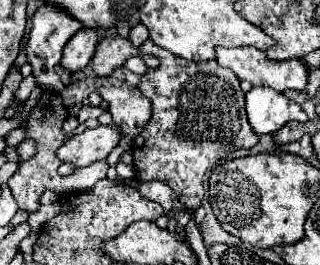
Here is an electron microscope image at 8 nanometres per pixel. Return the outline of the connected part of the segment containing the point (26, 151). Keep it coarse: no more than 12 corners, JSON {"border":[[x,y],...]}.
{"border":[[23,141],[17,147],[19,161],[29,161],[35,155],[35,141]]}

